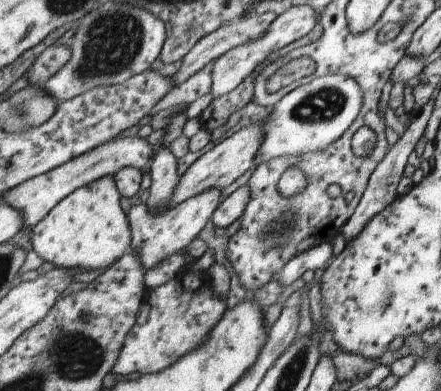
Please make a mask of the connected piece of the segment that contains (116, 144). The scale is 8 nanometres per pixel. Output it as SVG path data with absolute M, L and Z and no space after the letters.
M136 136L111 139L109 142L66 162L66 164L62 164L58 168L55 167L54 170L50 170L46 174L26 180L16 188L8 190L2 197L8 206L22 212L26 227L34 227L48 215L48 212L52 211L52 208L56 207L58 202L64 200L66 196L70 196L78 188L95 183L102 176L113 176L122 168L133 167L141 170L153 156L153 146L150 146L145 138Z

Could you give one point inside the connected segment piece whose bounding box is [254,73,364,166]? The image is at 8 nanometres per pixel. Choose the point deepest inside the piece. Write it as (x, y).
(308, 119)

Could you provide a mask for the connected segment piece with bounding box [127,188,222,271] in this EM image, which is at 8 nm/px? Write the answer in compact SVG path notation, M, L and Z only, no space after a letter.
M210 188L188 198L185 202L180 202L177 206L172 206L170 210L160 216L152 216L144 204L132 206L127 216L133 237L130 250L134 250L138 254L141 268L148 271L150 268L158 266L164 258L186 250L206 226L208 220L211 220L216 208L220 206L220 196L222 196L220 188Z

